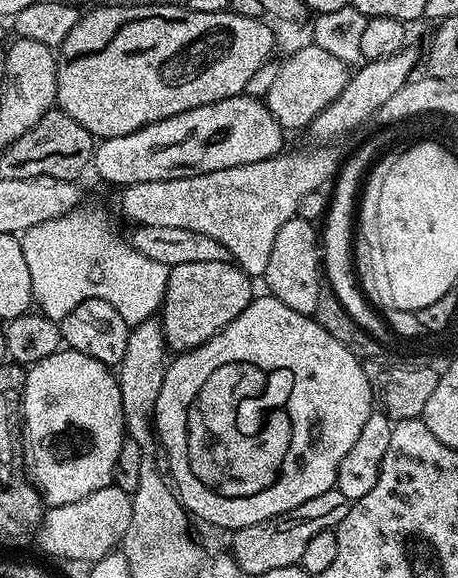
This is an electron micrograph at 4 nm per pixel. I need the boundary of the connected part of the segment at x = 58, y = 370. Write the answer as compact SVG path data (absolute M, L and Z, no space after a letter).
M62 347L55 354L43 358L38 364L32 365L24 373L23 387L21 389L21 410L19 413L20 423L23 425L23 431L19 436L19 448L23 453L23 464L27 469L27 475L34 488L41 493L41 499L49 506L63 506L65 503L77 503L80 499L87 498L97 490L102 490L113 484L113 471L115 470L115 458L119 458L119 446L127 438L125 431L125 419L121 409L121 388L117 384L116 375L111 368L95 358L88 357L87 354L79 353L73 348Z

